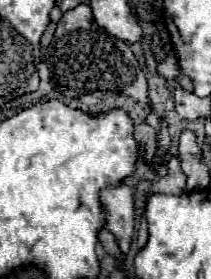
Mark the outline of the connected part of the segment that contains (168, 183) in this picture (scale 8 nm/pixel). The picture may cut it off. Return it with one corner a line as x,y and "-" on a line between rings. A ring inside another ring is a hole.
178,158
168,160
168,176
160,178
152,186
152,192
160,192
160,194
184,194
186,192
186,174
182,172

